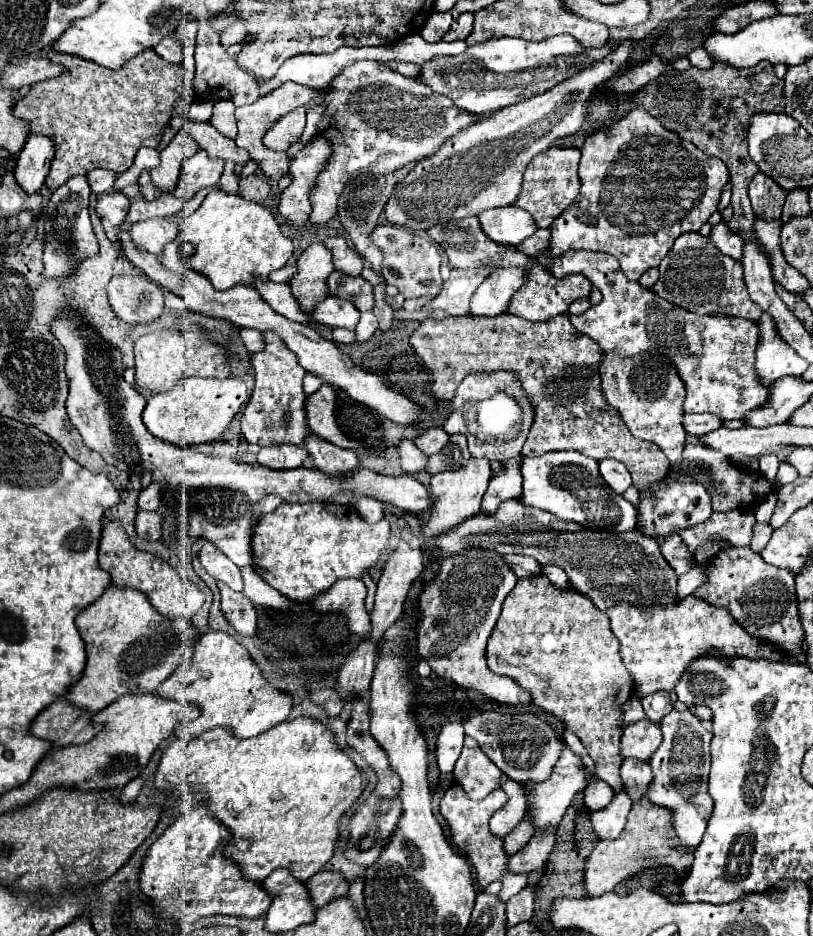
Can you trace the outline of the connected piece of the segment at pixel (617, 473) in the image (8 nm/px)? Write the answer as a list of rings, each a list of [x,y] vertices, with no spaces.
[[[602,459],[600,461],[600,473],[602,473],[604,481],[618,493],[624,493],[632,485],[628,469],[616,459]]]

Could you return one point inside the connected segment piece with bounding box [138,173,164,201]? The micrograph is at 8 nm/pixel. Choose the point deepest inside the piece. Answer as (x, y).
(147, 189)

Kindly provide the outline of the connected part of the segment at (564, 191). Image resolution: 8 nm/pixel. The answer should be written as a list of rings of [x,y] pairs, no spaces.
[[[550,147],[548,151],[538,153],[528,163],[526,173],[524,173],[522,191],[518,195],[518,201],[514,201],[514,205],[528,211],[536,227],[540,229],[548,227],[578,197],[578,191],[580,191],[578,161],[580,161],[580,151],[576,147]]]

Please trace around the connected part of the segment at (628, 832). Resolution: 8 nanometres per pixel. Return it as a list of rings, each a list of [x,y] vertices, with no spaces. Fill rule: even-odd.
[[[640,799],[638,803],[632,805],[628,823],[620,833],[620,837],[596,843],[592,855],[586,861],[586,875],[584,875],[586,889],[590,895],[602,895],[606,891],[612,891],[624,879],[660,865],[672,865],[678,877],[684,879],[692,865],[692,853],[686,851],[680,845],[680,839],[674,835],[668,811],[658,805],[652,805],[648,799]]]

